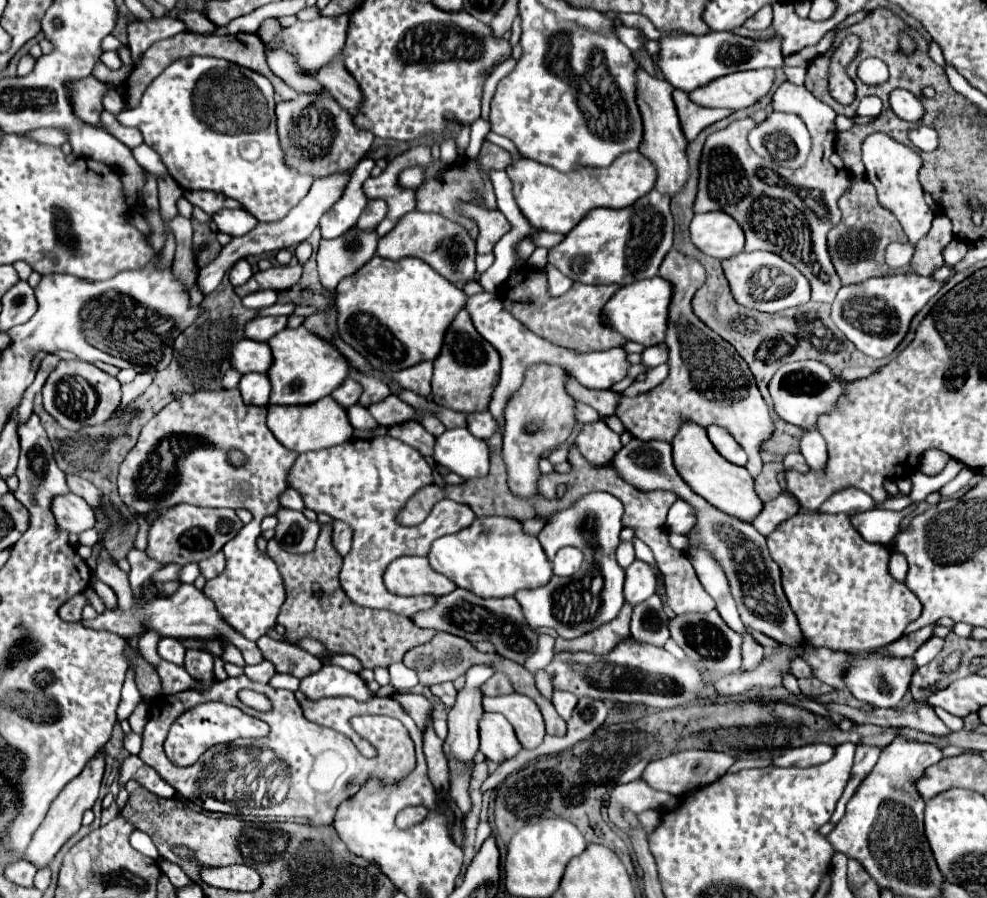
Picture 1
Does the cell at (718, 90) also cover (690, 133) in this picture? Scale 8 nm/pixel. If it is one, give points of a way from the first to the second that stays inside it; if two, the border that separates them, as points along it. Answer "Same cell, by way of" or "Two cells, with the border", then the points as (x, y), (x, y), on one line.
Two cells, with the border (689, 94), (689, 97), (695, 103), (701, 105), (701, 107), (734, 109), (734, 111)

